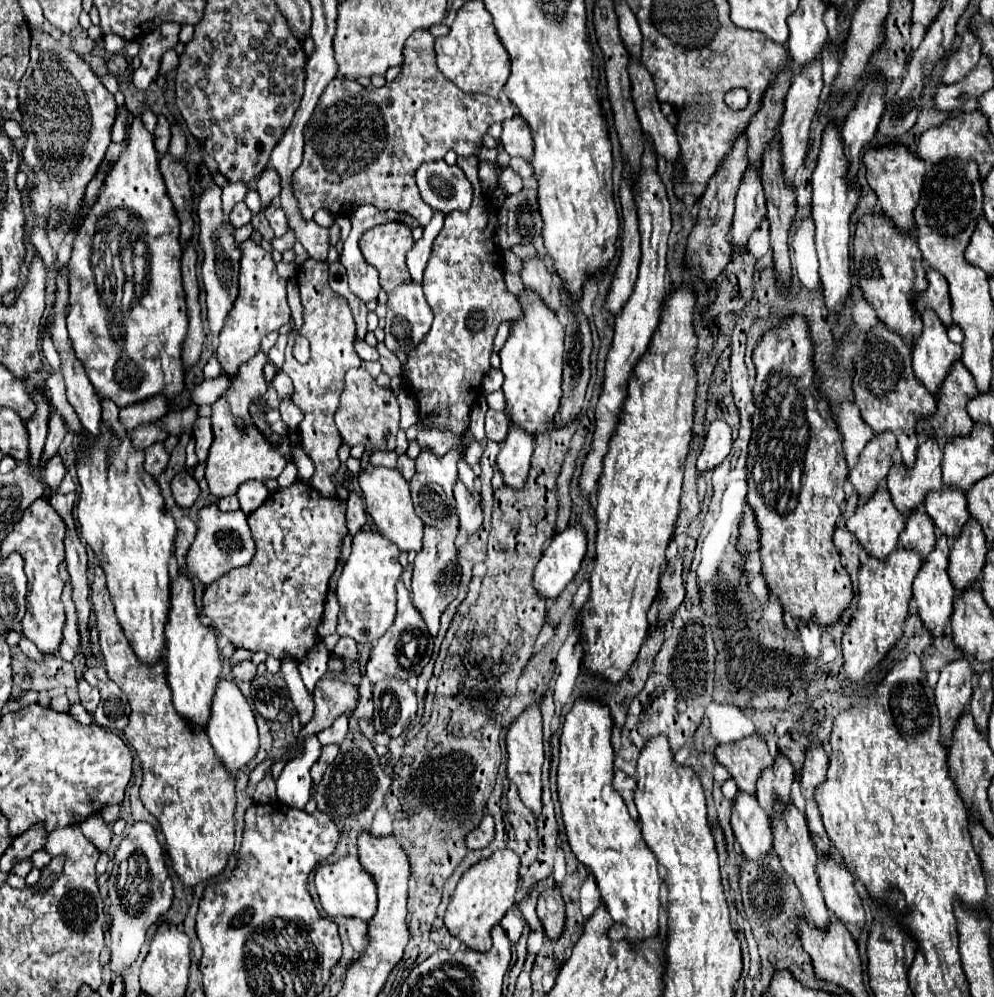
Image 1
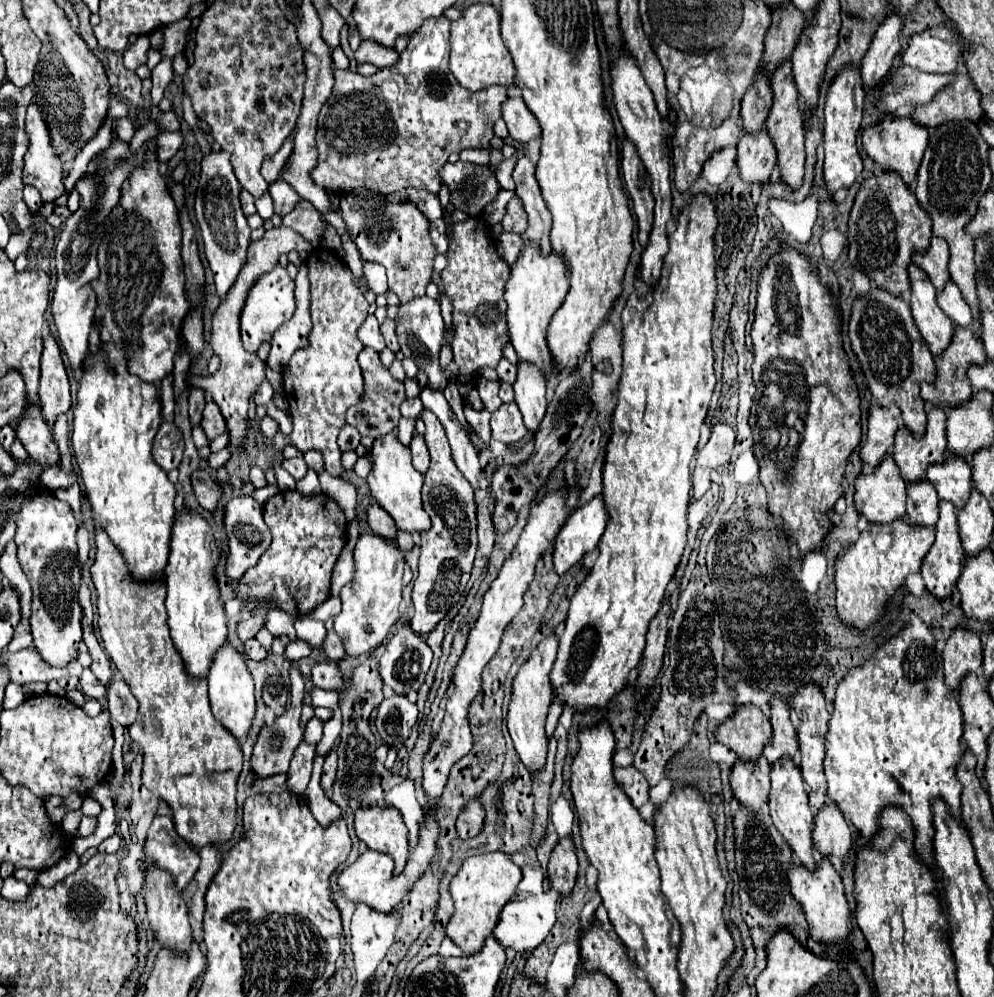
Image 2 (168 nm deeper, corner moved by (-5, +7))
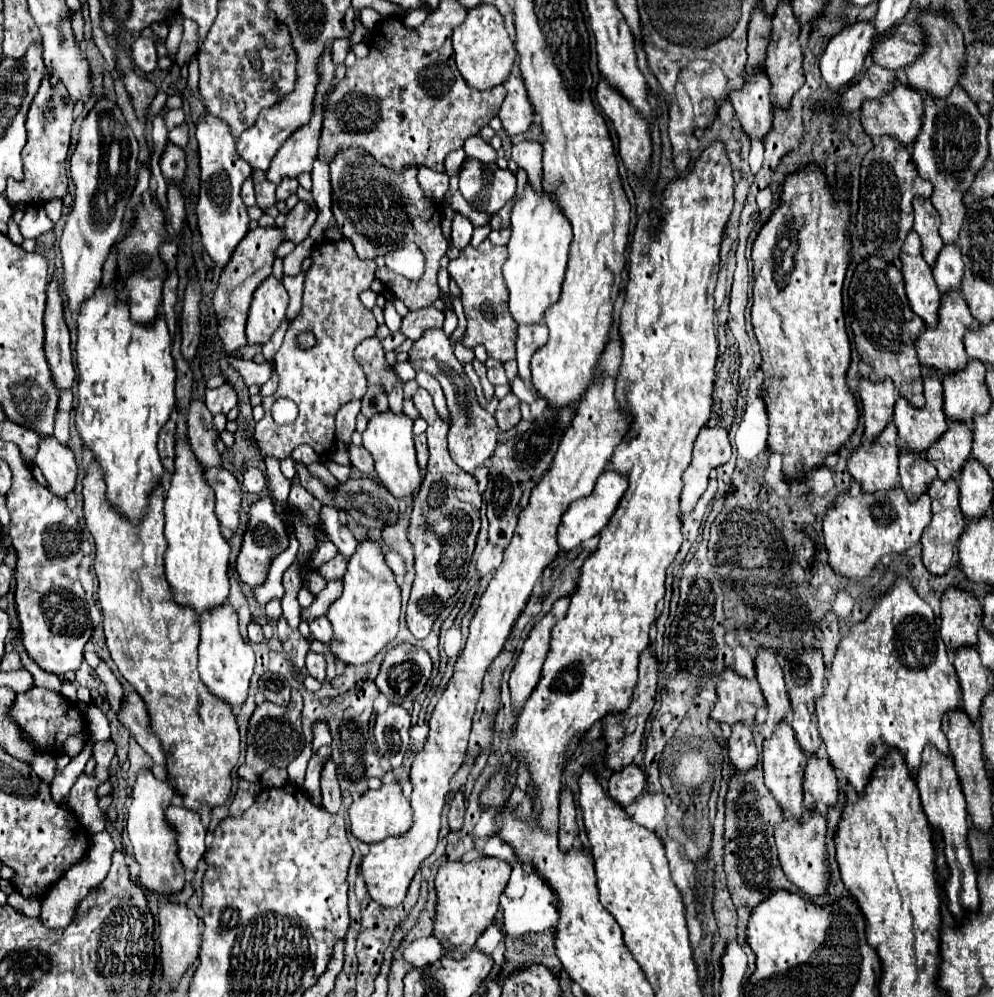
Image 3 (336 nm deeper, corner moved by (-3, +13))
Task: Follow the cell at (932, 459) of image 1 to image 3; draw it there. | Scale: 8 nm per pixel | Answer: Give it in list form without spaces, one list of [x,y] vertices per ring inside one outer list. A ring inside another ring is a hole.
[[[934,372],[924,380],[924,396],[924,410],[912,408],[902,396],[896,400],[894,424],[898,428],[900,450],[920,454],[948,430],[948,420],[942,408],[942,384]]]

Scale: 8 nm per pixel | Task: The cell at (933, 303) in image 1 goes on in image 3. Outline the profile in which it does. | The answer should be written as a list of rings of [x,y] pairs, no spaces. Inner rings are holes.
[[[916,200],[912,230],[920,236],[922,256],[928,262],[928,266],[934,266],[934,262],[944,246],[938,236],[938,226],[940,226],[940,216],[936,214],[936,208],[932,206],[932,202],[930,200]]]

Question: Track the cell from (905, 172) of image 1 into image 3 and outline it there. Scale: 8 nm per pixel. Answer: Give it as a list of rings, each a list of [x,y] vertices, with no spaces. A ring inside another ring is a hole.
[[[896,84],[896,88],[892,90],[892,94],[882,96],[880,100],[872,100],[872,102],[864,102],[862,104],[862,128],[870,138],[882,138],[882,136],[890,136],[894,140],[898,140],[904,146],[910,146],[916,142],[920,130],[922,130],[922,116],[924,116],[924,104],[922,104],[922,96],[920,92],[912,90],[910,86],[904,84]]]

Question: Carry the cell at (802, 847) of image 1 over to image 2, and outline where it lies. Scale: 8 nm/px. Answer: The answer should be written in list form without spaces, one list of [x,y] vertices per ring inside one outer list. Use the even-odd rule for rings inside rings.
[[[782,756],[780,760],[776,760],[772,764],[770,780],[772,780],[772,788],[768,794],[770,816],[776,824],[776,828],[782,832],[782,836],[786,836],[796,860],[800,860],[808,868],[814,868],[816,862],[814,862],[814,854],[812,854],[812,836],[810,836],[810,828],[814,826],[814,814],[808,804],[808,792],[804,788],[800,768],[794,764],[794,760],[790,756]]]

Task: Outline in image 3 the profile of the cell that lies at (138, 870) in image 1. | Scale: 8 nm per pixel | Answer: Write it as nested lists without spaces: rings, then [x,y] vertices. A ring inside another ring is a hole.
[[[170,806],[166,812],[166,822],[176,832],[178,858],[186,870],[196,870],[198,860],[206,852],[206,830],[200,822],[200,816],[182,806]]]

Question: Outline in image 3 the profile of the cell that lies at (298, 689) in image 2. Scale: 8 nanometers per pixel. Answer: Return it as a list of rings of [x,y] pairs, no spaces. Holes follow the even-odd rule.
[[[282,616],[278,618],[276,626],[278,626],[278,638],[280,638],[280,642],[288,654],[288,660],[292,662],[296,672],[300,672],[304,668],[304,658],[308,654],[308,646],[310,646],[308,640],[302,638],[302,634],[298,630],[288,628],[288,624]]]

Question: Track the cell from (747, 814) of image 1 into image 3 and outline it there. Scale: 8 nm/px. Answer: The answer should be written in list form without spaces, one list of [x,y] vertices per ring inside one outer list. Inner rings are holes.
[[[732,726],[732,736],[728,738],[728,756],[738,774],[746,774],[758,764],[758,750],[754,736],[748,726]]]

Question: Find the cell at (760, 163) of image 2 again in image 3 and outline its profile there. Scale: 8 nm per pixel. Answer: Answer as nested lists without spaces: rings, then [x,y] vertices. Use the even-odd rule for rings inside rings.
[[[764,72],[746,76],[742,90],[730,94],[736,118],[748,138],[764,140],[772,130],[772,104],[770,104],[770,80]]]

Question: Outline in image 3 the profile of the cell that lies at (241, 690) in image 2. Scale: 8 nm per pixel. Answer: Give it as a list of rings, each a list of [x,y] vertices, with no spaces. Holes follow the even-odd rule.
[[[224,604],[212,612],[206,612],[200,616],[200,678],[218,700],[230,704],[232,708],[240,708],[248,698],[250,678],[254,670],[254,652],[252,648],[242,640],[238,632],[238,616],[236,612]]]

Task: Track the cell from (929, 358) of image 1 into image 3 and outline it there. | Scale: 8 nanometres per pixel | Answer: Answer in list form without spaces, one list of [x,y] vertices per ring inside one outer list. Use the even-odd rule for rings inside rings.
[[[914,232],[908,234],[902,246],[900,262],[902,262],[900,270],[906,282],[906,296],[912,312],[918,314],[926,326],[936,326],[942,298],[932,278],[932,270],[922,258],[920,238]]]

